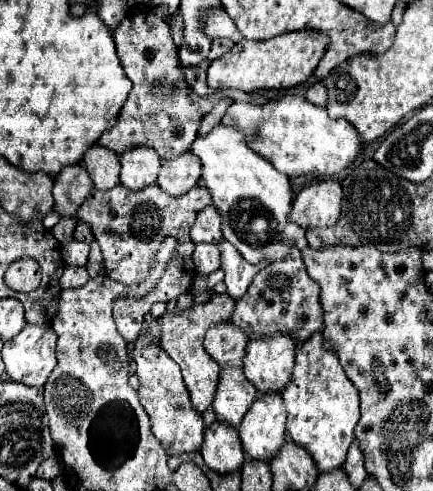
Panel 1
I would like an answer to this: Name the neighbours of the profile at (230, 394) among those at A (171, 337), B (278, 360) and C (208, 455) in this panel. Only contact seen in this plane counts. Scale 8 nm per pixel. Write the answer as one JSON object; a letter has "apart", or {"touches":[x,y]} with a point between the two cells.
{"A":{"touches":[216,386]},"B":{"touches":[249,379]},"C":{"touches":[227,422]}}

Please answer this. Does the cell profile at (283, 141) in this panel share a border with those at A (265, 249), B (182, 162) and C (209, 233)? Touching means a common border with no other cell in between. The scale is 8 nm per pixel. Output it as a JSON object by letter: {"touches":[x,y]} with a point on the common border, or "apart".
{"A":{"touches":[253,149]},"B":"apart","C":"apart"}

